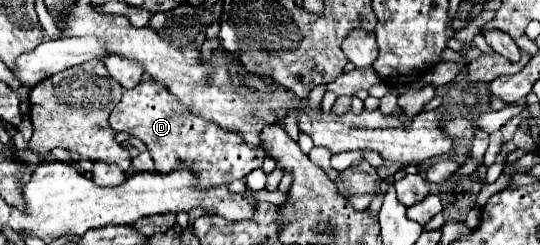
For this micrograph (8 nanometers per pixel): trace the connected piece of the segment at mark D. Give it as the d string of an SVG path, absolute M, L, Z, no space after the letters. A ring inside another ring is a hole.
M142 82L136 88L126 90L108 120L112 130L122 130L146 144L156 172L168 174L180 166L186 166L192 170L196 188L200 190L246 178L254 168L260 168L266 158L262 148L248 146L238 134L230 134L218 124L186 112L158 82Z

